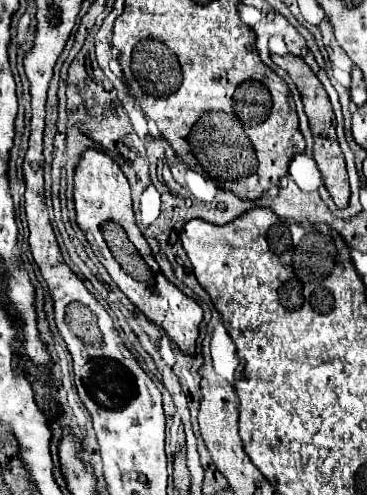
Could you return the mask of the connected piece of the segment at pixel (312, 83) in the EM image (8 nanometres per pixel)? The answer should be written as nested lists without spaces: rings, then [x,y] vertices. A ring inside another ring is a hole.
[[[285,54],[285,56],[273,56],[273,62],[277,66],[281,66],[293,78],[293,82],[297,84],[297,88],[301,92],[301,98],[303,98],[303,104],[305,104],[305,114],[309,118],[309,126],[311,126],[311,132],[313,132],[313,138],[315,138],[313,156],[315,156],[315,162],[317,162],[317,166],[323,174],[323,182],[325,182],[333,202],[337,204],[337,208],[347,208],[351,190],[349,190],[349,180],[347,180],[347,170],[345,170],[345,158],[343,158],[343,152],[339,148],[339,140],[335,136],[337,120],[335,120],[335,114],[333,114],[333,108],[331,108],[331,102],[329,102],[329,96],[327,96],[325,88],[321,86],[319,78],[313,74],[313,70],[303,62],[303,58]]]

